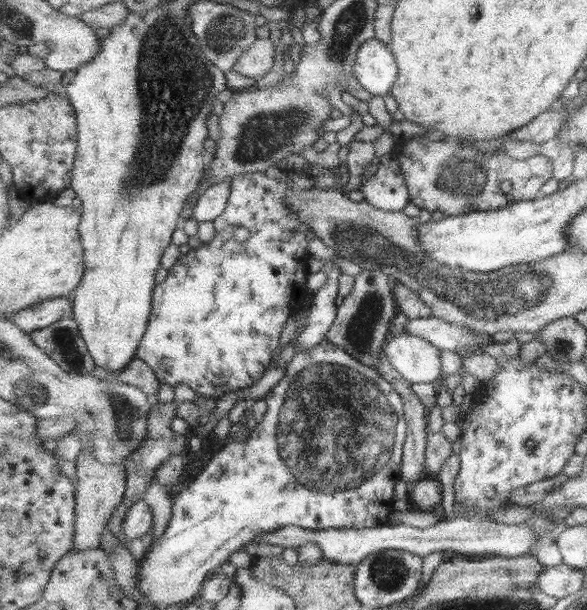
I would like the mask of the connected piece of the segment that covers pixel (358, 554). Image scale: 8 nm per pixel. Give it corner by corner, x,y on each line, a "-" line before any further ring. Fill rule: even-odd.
466,517
444,520
436,525
419,528
410,524
396,524
376,526
366,529
304,529
304,527
289,525
285,528
261,535
260,543
279,545
283,548
299,548
307,543
317,543
322,548
324,559
341,564
356,566
371,553
382,550
402,550
416,553
422,557
434,551
453,551
458,555
486,555
500,557
518,557
526,555
537,542
537,533
527,523
508,524
495,520
481,520
480,518

